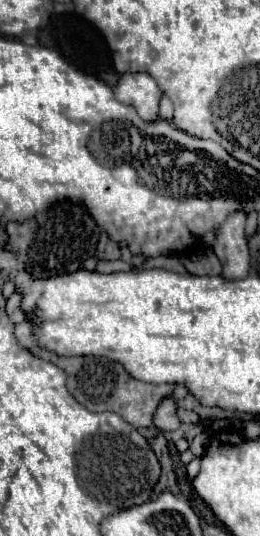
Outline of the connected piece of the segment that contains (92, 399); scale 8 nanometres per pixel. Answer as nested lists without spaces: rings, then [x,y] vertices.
[[[24,321],[16,327],[16,337],[20,341],[22,347],[26,347],[28,351],[32,351],[34,355],[54,363],[56,367],[64,369],[68,373],[68,391],[90,411],[112,411],[118,413],[120,417],[124,417],[130,425],[134,427],[154,427],[154,411],[158,407],[158,403],[166,397],[174,393],[176,385],[154,385],[154,383],[144,383],[138,381],[134,377],[130,377],[126,373],[126,369],[116,363],[116,361],[108,361],[104,357],[64,357],[64,355],[56,355],[50,353],[48,349],[38,345],[38,337],[32,331],[32,321]]]

